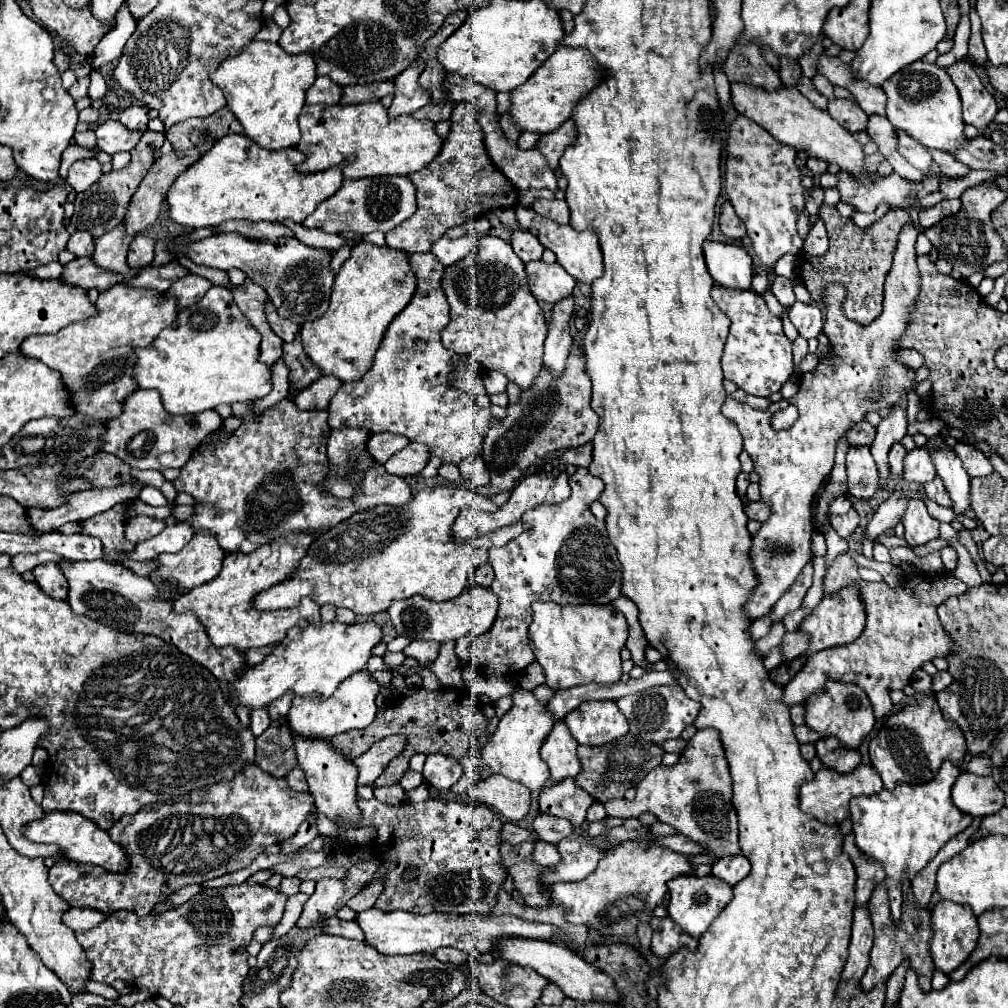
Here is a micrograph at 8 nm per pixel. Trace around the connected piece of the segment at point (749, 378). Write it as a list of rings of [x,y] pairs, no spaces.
[[[714,287],[712,299],[732,321],[722,355],[724,377],[732,379],[740,389],[750,395],[770,397],[772,393],[780,391],[780,387],[794,371],[792,341],[784,335],[782,321],[768,311],[762,295],[754,291],[730,291],[724,287]]]

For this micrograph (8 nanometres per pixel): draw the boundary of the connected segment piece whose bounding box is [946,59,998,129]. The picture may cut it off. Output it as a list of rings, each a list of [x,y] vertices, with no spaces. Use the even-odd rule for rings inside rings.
[[[968,59],[956,61],[946,71],[952,77],[954,85],[958,87],[962,99],[962,115],[968,115],[968,119],[964,117],[964,121],[978,129],[984,129],[988,123],[992,123],[998,107],[994,97],[986,91],[978,73],[974,71],[972,61]]]

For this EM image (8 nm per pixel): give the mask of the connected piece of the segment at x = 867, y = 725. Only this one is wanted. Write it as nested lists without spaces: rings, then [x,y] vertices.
[[[826,683],[826,689],[820,695],[814,695],[806,701],[806,725],[820,733],[822,737],[836,737],[846,749],[858,749],[864,737],[874,727],[874,713],[866,693],[852,683]]]

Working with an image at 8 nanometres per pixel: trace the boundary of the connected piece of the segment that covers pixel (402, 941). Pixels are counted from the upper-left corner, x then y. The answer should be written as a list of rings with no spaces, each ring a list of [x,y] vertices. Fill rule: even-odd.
[[[376,907],[356,915],[356,923],[364,931],[366,943],[386,955],[410,955],[410,953],[434,953],[438,947],[456,947],[466,953],[490,953],[494,939],[500,939],[504,933],[514,933],[518,937],[546,939],[562,943],[556,927],[544,923],[530,923],[516,919],[512,915],[454,915],[454,913],[428,913],[416,915],[408,911],[380,911]]]

